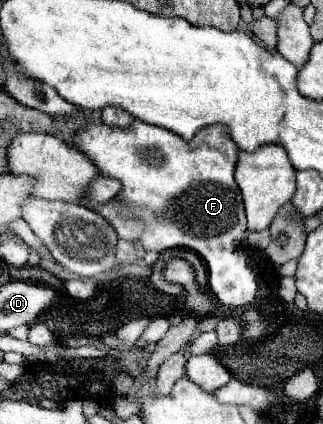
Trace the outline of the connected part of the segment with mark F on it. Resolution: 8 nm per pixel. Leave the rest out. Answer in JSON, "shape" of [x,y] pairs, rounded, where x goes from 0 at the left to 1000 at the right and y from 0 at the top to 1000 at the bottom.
{"shape":[[[415,283],[390,302],[285,288],[223,321],[223,344],[272,368],[272,377],[285,377],[310,415],[359,420],[378,429],[365,472],[384,476],[384,486],[372,486],[365,505],[384,514],[421,514],[446,528],[433,557],[446,590],[601,590],[638,618],[638,632],[656,646],[656,693],[681,717],[755,726],[793,708],[799,646],[780,637],[768,604],[755,594],[731,594],[762,547],[762,505],[743,472],[743,448],[724,429],[737,349],[718,340],[718,330],[706,330],[693,302],[632,302],[601,321],[594,335],[570,335],[551,321],[533,321],[533,311],[508,311],[508,302],[483,302],[433,283]]]}

